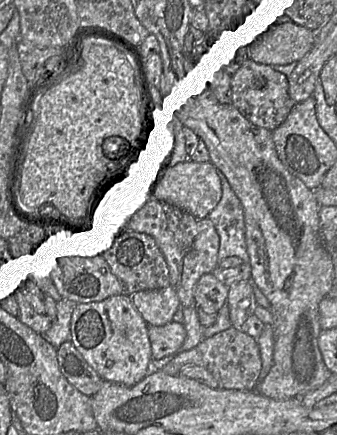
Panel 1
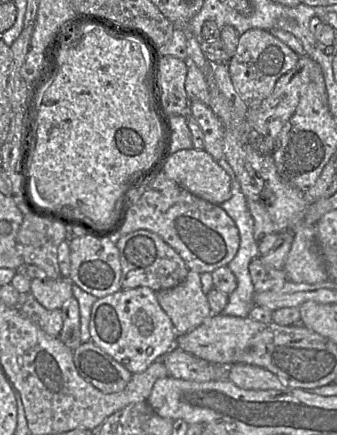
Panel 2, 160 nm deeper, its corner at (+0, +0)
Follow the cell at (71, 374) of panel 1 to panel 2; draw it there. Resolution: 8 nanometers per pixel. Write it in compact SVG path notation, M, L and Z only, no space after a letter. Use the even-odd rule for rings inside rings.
M92 341L82 343L73 351L78 373L104 393L122 391L133 374Z

